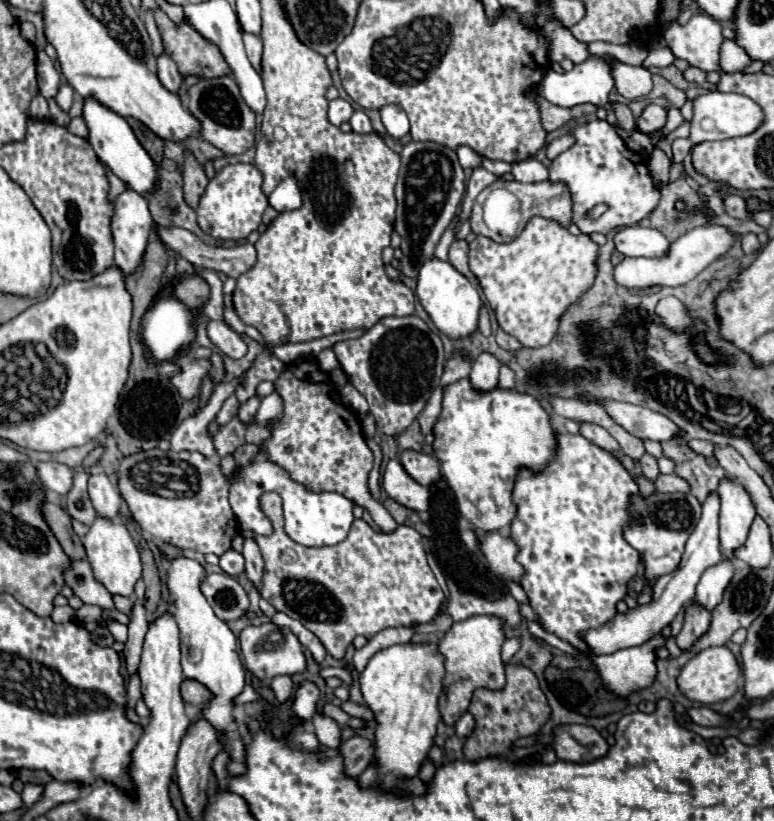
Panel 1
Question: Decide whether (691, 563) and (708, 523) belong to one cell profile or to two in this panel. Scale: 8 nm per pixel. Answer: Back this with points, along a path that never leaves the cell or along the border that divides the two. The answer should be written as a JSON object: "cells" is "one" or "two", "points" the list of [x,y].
{"cells":"one","points":[[706,541]]}

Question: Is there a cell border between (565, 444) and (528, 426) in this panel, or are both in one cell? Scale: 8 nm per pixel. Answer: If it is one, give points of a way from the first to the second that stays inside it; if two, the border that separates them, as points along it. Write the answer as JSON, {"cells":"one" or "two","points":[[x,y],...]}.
{"cells":"two","points":[[515,481],[518,468],[528,467],[534,470],[542,470],[542,468],[545,468],[554,460],[556,449],[554,432],[557,427]]}

